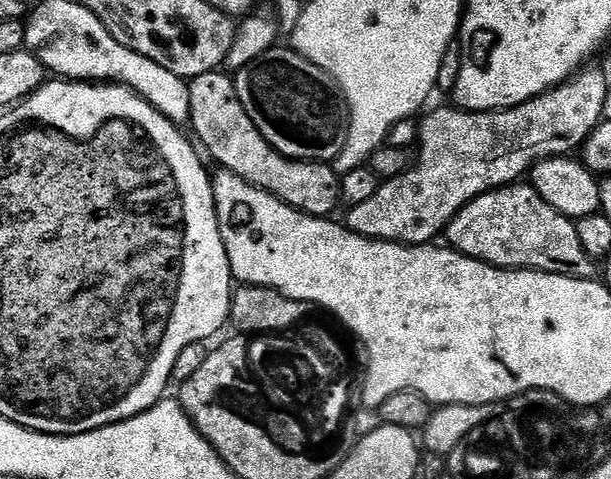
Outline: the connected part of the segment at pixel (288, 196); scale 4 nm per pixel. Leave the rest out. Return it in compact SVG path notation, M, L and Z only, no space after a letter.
M205 72L201 76L190 79L188 85L190 129L195 129L194 137L199 137L198 145L211 153L215 162L223 165L228 174L235 174L250 186L272 194L286 206L292 206L302 214L312 214L314 218L325 218L334 215L335 205L340 205L340 175L330 165L321 162L295 162L277 152L257 132L253 120L249 120L249 112L241 108L241 100L237 96L237 88L230 77L219 72Z

